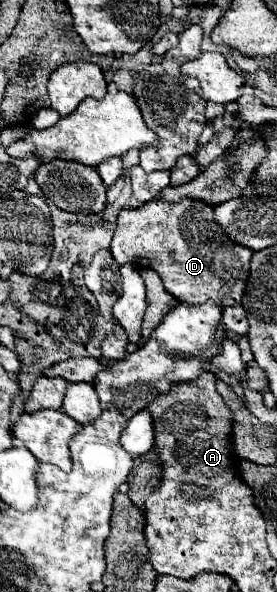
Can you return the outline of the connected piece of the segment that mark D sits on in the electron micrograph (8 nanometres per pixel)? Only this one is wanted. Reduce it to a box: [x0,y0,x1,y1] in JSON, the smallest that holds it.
[111,198,253,306]

